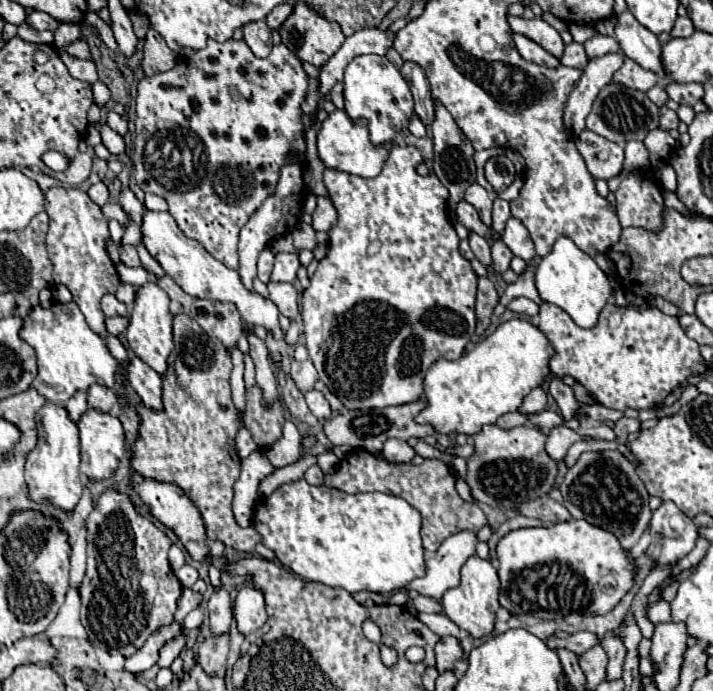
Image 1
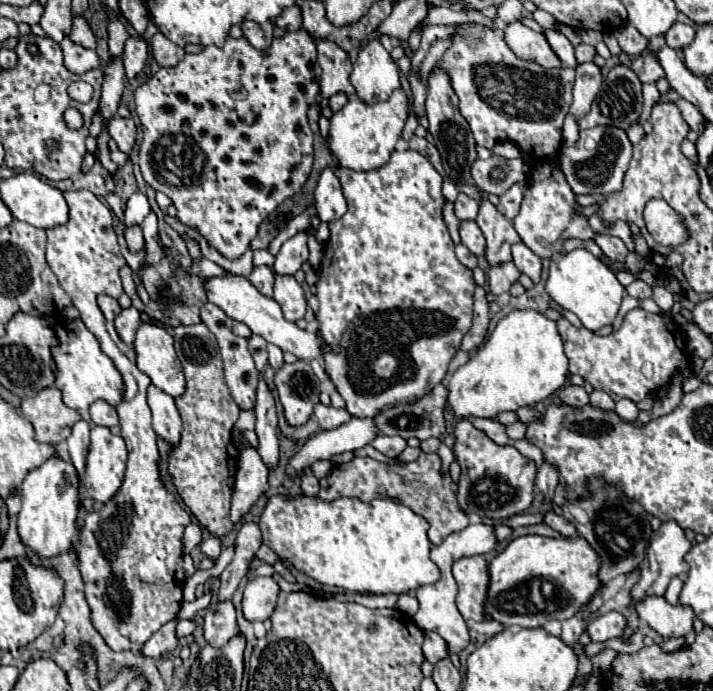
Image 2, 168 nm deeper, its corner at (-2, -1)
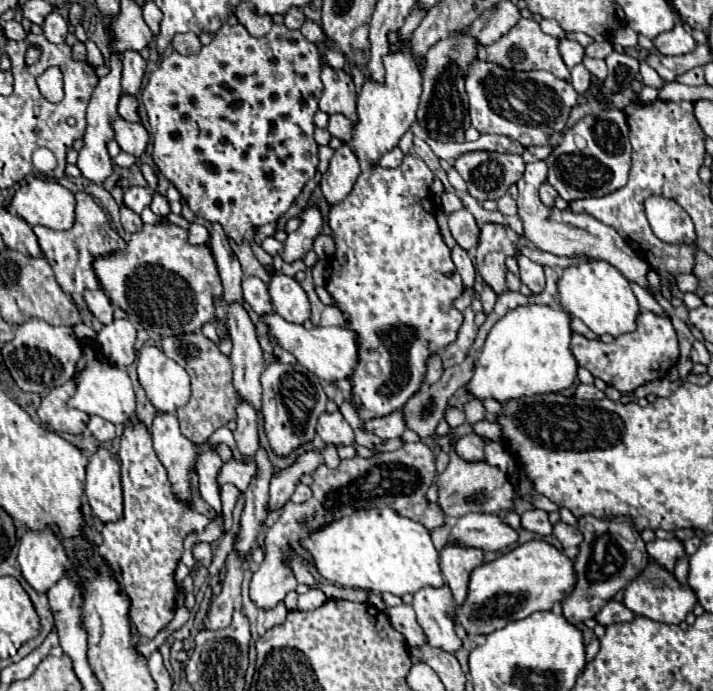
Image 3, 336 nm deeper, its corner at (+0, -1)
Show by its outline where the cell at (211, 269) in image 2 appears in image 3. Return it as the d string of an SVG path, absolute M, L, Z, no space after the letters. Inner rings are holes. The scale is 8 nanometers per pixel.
M245 277L243 279L243 297L257 315L267 315L273 311L267 285L257 277Z

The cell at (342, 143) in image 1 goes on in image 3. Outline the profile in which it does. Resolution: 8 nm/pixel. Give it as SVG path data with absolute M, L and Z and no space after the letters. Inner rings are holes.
M397 31L389 33L389 47L393 45L399 45L399 49L389 51L383 57L383 65L385 65L383 83L367 77L357 97L359 123L353 125L353 137L351 137L351 143L347 143L361 161L369 161L369 163L377 163L387 151L391 151L399 143L401 135L407 129L411 129L411 125L415 123L415 113L419 105L421 83L423 83L419 59L411 49L411 41L403 41Z

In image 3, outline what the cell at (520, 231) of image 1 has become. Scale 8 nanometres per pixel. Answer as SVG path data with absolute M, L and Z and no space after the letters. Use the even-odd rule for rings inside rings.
M517 257L519 263L519 277L521 281L533 291L533 293L543 293L545 289L545 275L543 275L543 267L533 263L527 257Z

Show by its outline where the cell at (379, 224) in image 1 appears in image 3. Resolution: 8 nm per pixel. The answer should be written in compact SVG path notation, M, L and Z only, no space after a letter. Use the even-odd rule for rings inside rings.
M413 153L405 155L403 163L395 169L367 165L353 191L329 211L337 251L329 259L331 279L327 281L327 291L349 317L347 325L359 333L359 363L351 375L351 399L363 421L399 411L419 391L427 357L453 343L463 323L463 313L453 307L453 301L463 293L463 283L435 221L429 193L433 177L423 159Z

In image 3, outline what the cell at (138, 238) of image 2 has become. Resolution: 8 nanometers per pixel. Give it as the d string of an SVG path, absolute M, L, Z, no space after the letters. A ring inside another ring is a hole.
M121 205L121 225L123 225L123 229L125 229L127 233L135 233L135 231L141 231L143 221L141 221L141 217L139 217L135 211L131 211L127 205Z

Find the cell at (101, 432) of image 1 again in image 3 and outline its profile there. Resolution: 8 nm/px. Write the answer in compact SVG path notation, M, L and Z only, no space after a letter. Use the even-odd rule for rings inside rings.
M99 449L89 459L85 495L93 515L103 523L119 521L123 517L119 463L107 449Z

